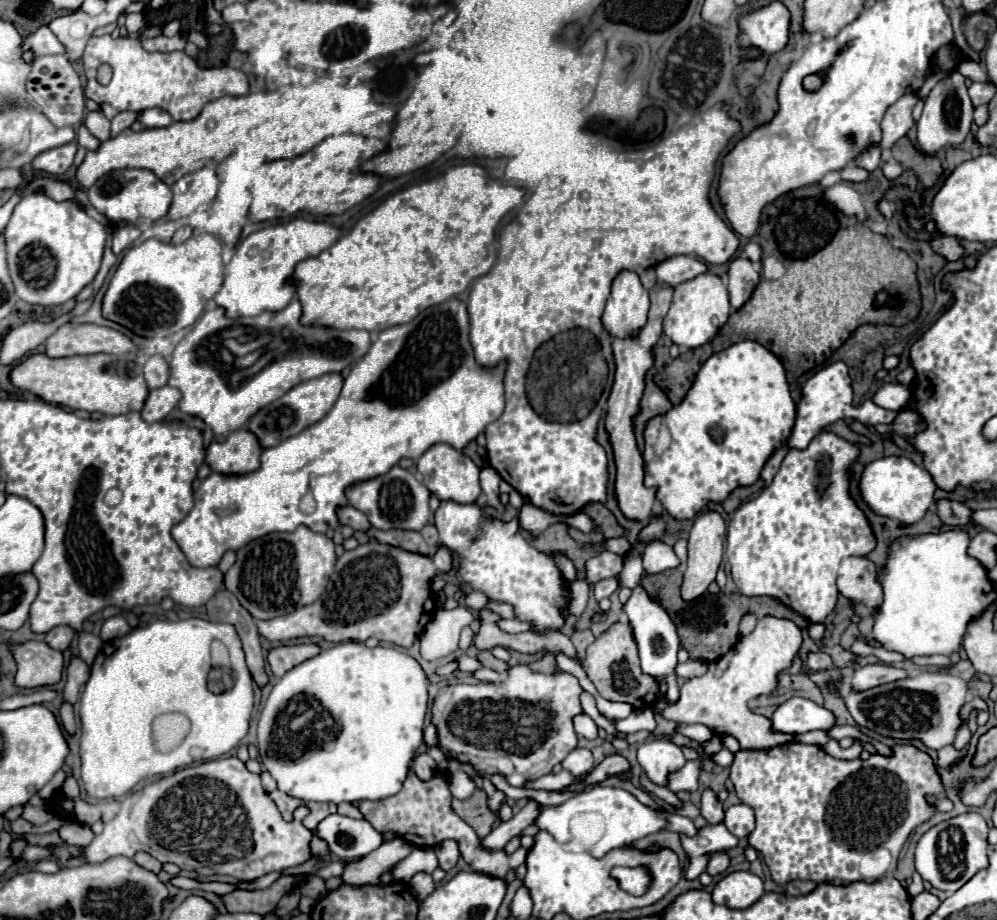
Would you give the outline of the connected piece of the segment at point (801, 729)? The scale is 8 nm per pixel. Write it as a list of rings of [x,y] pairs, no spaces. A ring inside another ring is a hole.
[[[790,697],[774,711],[770,723],[772,723],[770,729],[776,733],[800,735],[814,729],[828,731],[834,725],[834,715],[808,699]]]

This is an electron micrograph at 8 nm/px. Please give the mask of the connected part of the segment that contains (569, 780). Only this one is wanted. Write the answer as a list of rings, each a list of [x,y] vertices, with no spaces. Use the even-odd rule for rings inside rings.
[[[562,769],[559,773],[550,773],[534,781],[529,781],[524,786],[527,789],[533,790],[561,790],[564,787],[569,786],[575,781],[575,777],[565,769]]]

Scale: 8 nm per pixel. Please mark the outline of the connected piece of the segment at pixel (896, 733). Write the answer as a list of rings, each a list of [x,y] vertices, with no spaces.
[[[924,671],[902,681],[880,685],[864,693],[848,691],[844,695],[846,707],[860,727],[872,729],[884,737],[912,741],[920,739],[928,749],[942,749],[954,743],[956,731],[962,725],[960,709],[966,703],[968,683],[952,673]]]

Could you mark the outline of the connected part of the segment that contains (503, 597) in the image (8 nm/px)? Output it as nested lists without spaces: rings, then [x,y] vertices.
[[[442,501],[434,515],[434,523],[442,545],[460,557],[458,579],[462,583],[474,591],[482,591],[490,601],[512,605],[514,617],[518,621],[530,623],[530,633],[544,635],[562,629],[570,601],[570,589],[552,555],[534,549],[518,533],[518,517],[511,521],[500,521],[486,515],[478,505]]]

